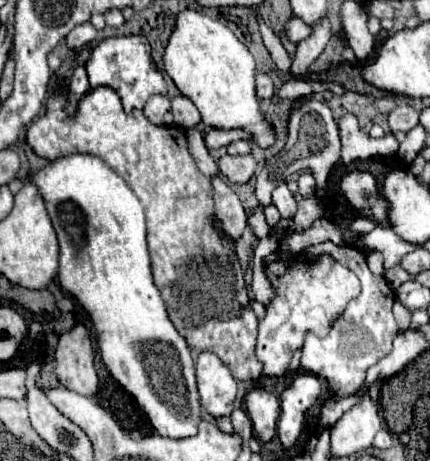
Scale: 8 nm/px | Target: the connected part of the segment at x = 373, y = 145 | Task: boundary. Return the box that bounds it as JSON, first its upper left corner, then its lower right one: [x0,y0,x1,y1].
[339,114,399,164]

